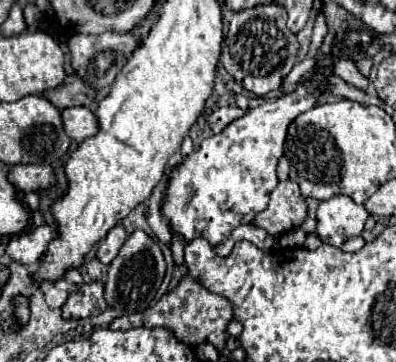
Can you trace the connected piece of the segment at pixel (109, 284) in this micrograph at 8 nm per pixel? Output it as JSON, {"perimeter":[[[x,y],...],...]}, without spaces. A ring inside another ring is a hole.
{"perimeter":[[[138,229],[126,239],[118,257],[110,263],[110,271],[104,281],[106,303],[120,313],[144,311],[154,301],[154,295],[156,295],[164,275],[166,275],[166,261],[164,261],[162,249],[150,235],[146,235],[142,229]]]}

